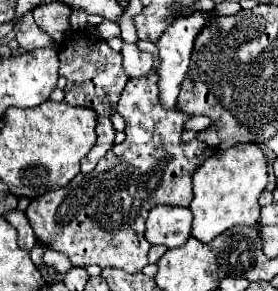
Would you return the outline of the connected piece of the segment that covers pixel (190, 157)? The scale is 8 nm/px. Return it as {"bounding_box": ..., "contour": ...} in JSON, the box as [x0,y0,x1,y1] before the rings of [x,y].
{"bounding_box":[27,73,213,273],"contour":[[[153,73],[127,81],[117,105],[125,119],[127,139],[113,145],[97,163],[93,173],[79,173],[65,189],[45,193],[31,201],[27,219],[37,241],[47,249],[63,253],[73,265],[99,265],[141,273],[149,263],[149,241],[143,237],[145,219],[157,205],[189,207],[193,201],[191,177],[195,169],[213,155],[199,141],[181,141],[183,123],[189,119],[179,109],[161,109],[157,101],[157,77]]]}

